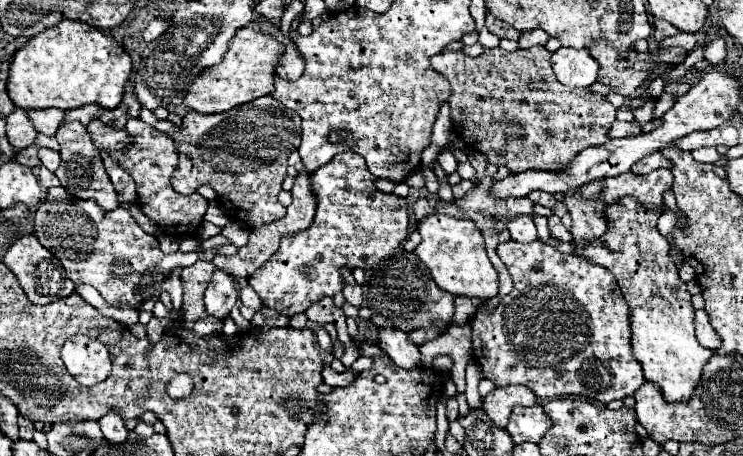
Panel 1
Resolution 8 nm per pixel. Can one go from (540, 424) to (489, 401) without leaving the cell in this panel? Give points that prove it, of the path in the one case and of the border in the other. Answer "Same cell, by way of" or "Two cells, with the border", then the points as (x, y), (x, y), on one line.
Two cells, with the border (506, 429), (509, 422), (510, 414), (517, 405), (530, 407), (534, 406), (534, 404), (537, 404), (539, 401)

